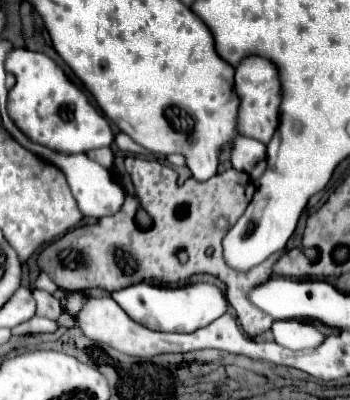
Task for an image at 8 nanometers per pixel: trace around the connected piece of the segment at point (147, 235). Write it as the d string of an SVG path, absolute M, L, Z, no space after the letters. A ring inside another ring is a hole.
M138 156L126 158L126 172L134 182L138 202L146 212L150 212L152 226L140 230L138 224L124 224L124 206L118 214L98 220L110 222L110 230L90 230L90 234L98 234L98 242L102 242L102 246L98 246L98 266L106 266L106 270L122 266L122 278L118 278L118 282L122 282L122 288L138 284L142 280L180 282L198 272L214 274L228 286L228 300L236 310L236 318L244 332L248 336L266 332L274 320L268 314L262 314L258 308L252 308L250 302L246 302L246 292L250 286L262 284L270 278L270 268L284 254L284 250L272 254L266 262L262 262L262 266L256 266L254 270L236 272L224 264L220 246L222 234L226 234L226 230L230 230L230 226L234 226L234 222L244 214L254 194L250 176L228 168L206 182L188 178L184 184L178 184L178 174L170 166ZM220 218L222 222L218 222ZM208 248L214 248L212 256L206 254ZM178 252L186 252L188 260L184 264L178 264Z

